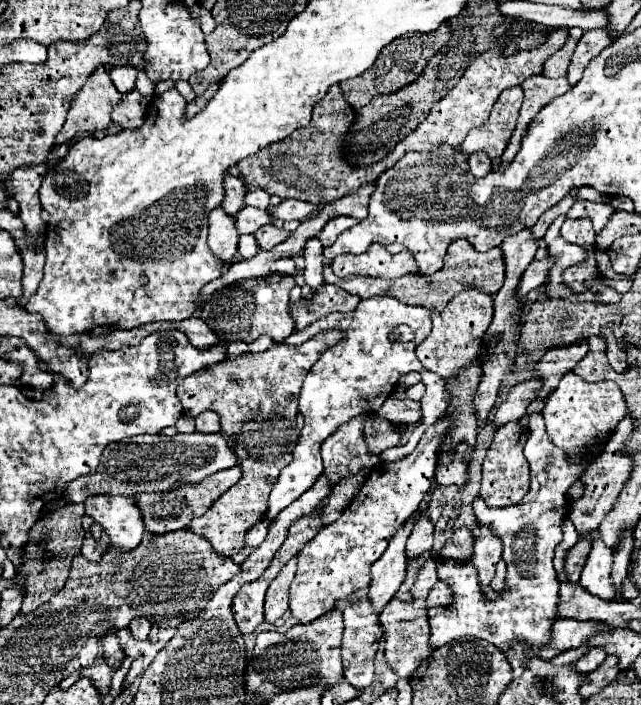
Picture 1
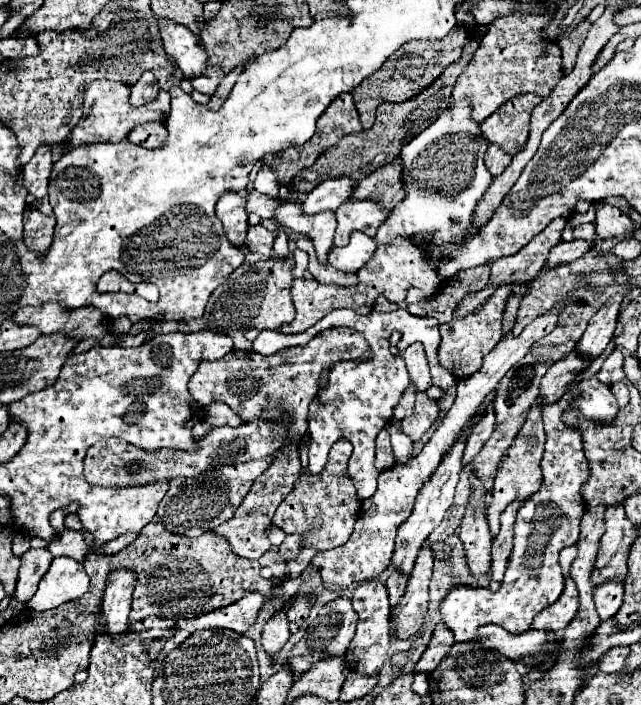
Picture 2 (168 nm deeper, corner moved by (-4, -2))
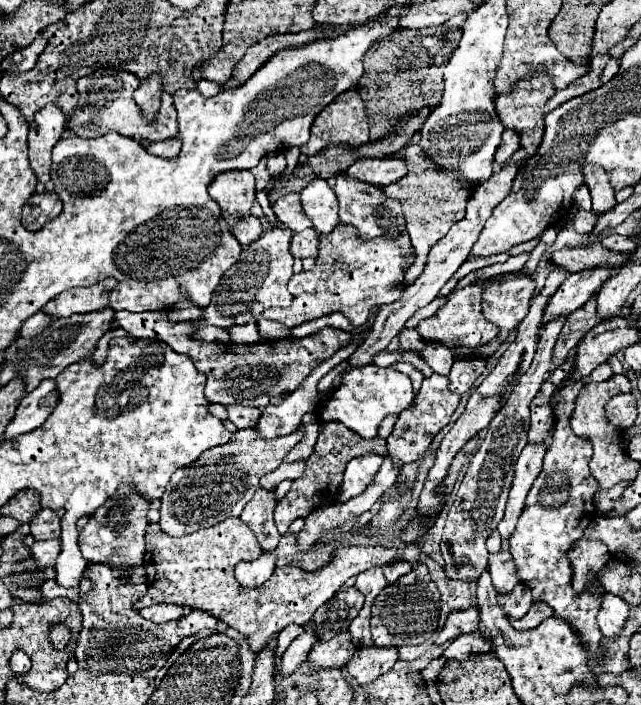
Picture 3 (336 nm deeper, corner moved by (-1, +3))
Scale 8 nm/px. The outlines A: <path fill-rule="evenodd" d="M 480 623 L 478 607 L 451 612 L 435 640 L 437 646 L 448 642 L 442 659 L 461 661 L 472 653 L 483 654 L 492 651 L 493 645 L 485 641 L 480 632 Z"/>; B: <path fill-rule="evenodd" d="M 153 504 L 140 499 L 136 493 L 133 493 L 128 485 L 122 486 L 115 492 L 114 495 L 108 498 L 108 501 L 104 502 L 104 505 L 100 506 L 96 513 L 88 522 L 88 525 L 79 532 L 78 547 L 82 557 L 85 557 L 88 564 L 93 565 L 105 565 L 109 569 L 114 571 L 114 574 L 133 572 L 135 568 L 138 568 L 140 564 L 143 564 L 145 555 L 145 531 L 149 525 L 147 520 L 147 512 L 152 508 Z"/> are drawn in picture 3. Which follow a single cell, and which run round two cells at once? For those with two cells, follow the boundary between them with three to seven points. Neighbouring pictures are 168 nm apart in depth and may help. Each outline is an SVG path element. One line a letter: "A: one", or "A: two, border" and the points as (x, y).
A: two, border (479, 632), (472, 634), (462, 633), (455, 635), (447, 641)
B: one

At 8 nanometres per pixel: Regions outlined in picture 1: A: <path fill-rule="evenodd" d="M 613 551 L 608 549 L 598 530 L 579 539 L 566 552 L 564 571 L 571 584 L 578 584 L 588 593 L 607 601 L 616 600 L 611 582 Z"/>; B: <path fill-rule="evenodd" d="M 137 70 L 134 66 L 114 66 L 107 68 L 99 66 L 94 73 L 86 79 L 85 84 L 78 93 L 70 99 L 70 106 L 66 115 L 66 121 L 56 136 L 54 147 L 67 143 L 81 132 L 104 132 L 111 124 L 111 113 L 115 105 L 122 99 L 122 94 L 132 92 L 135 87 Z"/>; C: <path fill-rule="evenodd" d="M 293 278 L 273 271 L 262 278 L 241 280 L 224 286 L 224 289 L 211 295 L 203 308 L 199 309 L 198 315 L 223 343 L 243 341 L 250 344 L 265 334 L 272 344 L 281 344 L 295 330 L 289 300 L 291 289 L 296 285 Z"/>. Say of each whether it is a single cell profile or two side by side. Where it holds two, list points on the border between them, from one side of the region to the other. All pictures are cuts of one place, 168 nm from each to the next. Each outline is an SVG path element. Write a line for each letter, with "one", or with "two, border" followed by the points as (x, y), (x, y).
A: two, border (590, 536), (590, 547), (586, 554), (584, 565), (580, 570), (578, 583)
B: two, border (107, 68), (108, 77), (121, 94)
C: one

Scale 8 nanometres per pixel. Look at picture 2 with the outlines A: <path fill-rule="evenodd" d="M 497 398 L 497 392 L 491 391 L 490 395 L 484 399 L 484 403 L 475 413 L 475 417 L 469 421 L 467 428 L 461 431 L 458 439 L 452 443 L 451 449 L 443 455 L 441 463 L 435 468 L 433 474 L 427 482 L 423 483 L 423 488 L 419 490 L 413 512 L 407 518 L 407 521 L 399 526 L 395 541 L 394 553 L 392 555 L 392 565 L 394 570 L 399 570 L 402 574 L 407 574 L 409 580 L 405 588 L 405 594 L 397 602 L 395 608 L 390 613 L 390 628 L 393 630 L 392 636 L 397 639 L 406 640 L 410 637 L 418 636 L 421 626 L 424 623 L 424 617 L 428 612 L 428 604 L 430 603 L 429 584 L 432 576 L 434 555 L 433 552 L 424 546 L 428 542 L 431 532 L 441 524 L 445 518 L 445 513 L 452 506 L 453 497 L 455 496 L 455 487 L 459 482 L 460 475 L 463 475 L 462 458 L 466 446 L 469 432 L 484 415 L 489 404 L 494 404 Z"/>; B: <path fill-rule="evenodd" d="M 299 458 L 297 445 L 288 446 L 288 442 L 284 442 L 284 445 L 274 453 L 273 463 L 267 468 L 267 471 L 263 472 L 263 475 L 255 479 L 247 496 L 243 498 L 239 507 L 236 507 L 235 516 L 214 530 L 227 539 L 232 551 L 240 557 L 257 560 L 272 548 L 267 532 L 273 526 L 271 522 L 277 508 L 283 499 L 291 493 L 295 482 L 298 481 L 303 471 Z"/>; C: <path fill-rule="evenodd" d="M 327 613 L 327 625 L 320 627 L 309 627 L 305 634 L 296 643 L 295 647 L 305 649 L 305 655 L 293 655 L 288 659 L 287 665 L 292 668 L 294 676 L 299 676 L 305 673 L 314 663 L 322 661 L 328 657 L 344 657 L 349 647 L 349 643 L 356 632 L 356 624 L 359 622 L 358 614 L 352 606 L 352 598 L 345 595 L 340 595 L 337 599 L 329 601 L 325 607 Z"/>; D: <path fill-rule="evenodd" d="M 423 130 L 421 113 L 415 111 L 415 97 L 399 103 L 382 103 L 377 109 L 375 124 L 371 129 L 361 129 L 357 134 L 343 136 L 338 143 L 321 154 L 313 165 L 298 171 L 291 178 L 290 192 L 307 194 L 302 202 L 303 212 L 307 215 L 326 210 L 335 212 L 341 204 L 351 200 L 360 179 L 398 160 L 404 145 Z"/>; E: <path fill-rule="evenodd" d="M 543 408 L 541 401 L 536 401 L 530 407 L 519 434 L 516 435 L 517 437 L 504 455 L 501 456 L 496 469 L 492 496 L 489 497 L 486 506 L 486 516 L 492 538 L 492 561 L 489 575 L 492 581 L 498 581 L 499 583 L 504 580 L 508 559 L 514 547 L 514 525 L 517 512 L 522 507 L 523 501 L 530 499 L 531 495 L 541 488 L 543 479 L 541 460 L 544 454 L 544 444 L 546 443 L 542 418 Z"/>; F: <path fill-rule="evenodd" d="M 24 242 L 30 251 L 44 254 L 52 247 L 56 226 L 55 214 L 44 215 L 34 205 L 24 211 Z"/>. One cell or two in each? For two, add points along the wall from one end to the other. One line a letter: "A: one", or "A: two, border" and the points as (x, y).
A: two, border (423, 545), (417, 553), (410, 574)
B: one
C: one
D: two, border (357, 181), (350, 177), (330, 177), (322, 180), (306, 193)
E: two, border (522, 501), (512, 501), (502, 511), (499, 516), (499, 529), (493, 538)
F: one

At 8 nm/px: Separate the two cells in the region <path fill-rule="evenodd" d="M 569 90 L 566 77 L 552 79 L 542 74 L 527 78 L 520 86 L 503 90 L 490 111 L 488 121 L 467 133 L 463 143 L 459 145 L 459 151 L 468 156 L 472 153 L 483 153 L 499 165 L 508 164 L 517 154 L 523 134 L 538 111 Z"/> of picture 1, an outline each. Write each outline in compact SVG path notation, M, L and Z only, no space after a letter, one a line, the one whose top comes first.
M542 74L534 75L520 85L524 92L524 100L519 112L519 118L511 140L498 161L499 165L508 164L518 152L523 134L527 126L534 120L538 111L556 97L570 90L566 77L552 79Z
M521 86L503 90L490 111L488 121L471 129L459 145L462 155L483 153L498 162L517 126L523 100Z

